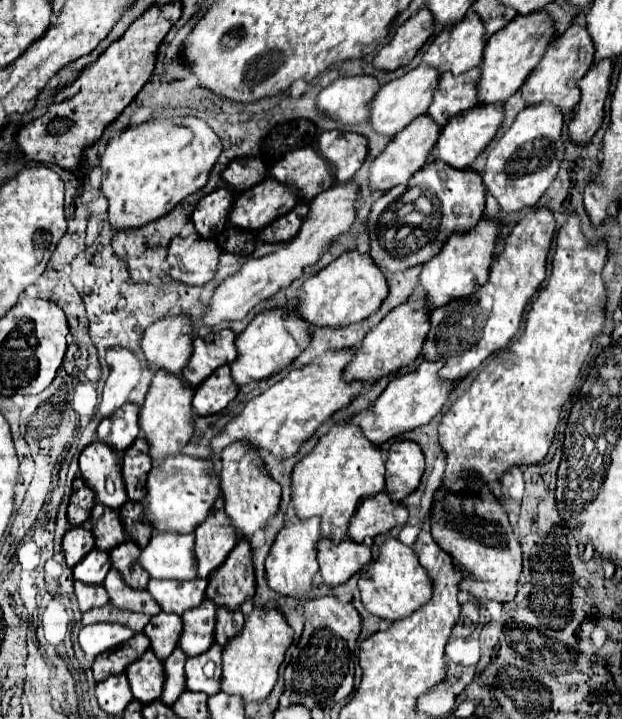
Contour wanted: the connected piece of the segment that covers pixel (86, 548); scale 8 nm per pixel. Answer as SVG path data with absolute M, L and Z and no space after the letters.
M86 525L72 527L62 539L62 549L66 555L66 565L72 569L84 555L88 555L94 549L94 537L90 529Z

